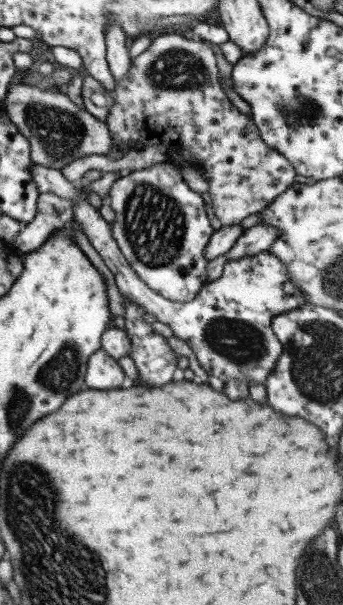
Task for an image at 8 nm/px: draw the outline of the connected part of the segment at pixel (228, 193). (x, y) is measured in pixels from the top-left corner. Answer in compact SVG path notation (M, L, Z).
M180 30L178 32L164 33L152 40L152 44L148 46L146 52L142 52L133 58L130 73L126 76L126 79L120 80L120 82L115 82L115 90L113 97L115 100L114 105L109 109L109 114L105 120L106 125L108 125L108 130L110 131L110 136L112 140L118 141L118 143L124 143L128 150L130 149L142 149L148 144L158 144L162 143L166 146L173 141L178 142L184 150L188 150L189 154L194 155L195 166L202 171L202 176L206 178L209 182L209 193L212 199L212 208L216 218L220 220L222 226L232 226L244 221L246 216L250 214L260 213L268 204L272 204L276 198L279 198L280 194L284 193L284 190L288 190L290 186L295 182L296 171L292 167L292 163L280 154L277 150L269 147L260 138L260 133L258 127L252 118L248 118L246 114L243 114L238 110L236 106L228 99L226 93L220 86L219 79L219 69L216 63L216 54L212 49L212 46L208 44L208 41L203 41L200 38L186 39L184 33Z

